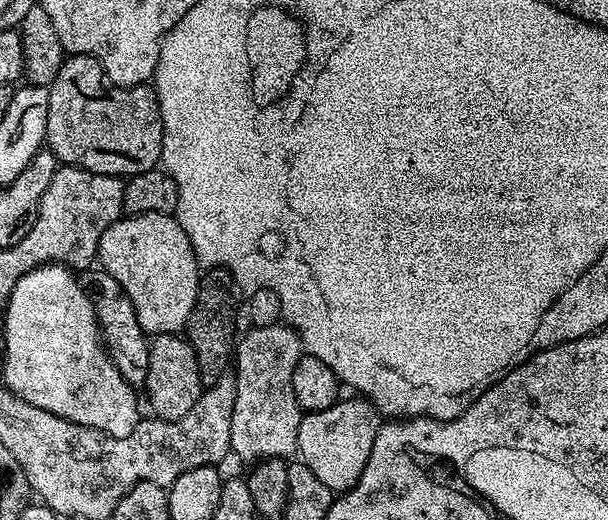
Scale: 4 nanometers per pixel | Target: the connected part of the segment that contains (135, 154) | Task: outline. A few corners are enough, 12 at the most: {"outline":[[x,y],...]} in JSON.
{"outline":[[69,54],[48,86],[45,144],[122,178],[160,165],[152,87],[116,87]]}

